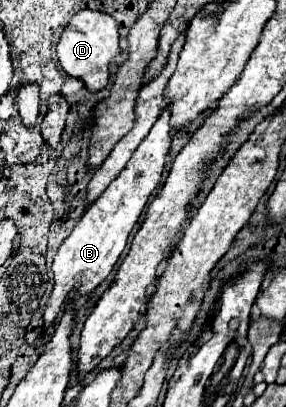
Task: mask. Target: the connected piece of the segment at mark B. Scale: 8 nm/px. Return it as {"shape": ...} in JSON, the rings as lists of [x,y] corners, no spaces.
{"shape":[[[162,111],[154,127],[150,129],[148,137],[140,143],[140,147],[134,151],[132,159],[128,161],[126,169],[108,185],[108,189],[100,195],[100,199],[86,209],[70,237],[60,245],[54,263],[52,263],[52,273],[54,273],[54,291],[48,299],[48,305],[44,309],[44,323],[42,329],[48,329],[56,315],[62,311],[62,305],[70,299],[70,293],[76,291],[80,295],[92,293],[112,271],[116,265],[120,253],[126,247],[128,235],[138,223],[138,217],[150,197],[150,193],[156,189],[162,171],[164,171],[164,161],[170,149],[172,141],[172,129],[168,125],[170,113]]]}

